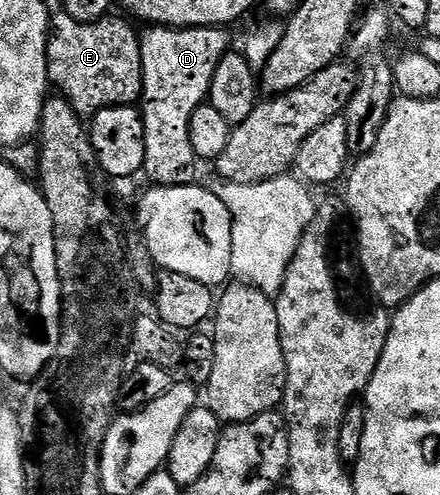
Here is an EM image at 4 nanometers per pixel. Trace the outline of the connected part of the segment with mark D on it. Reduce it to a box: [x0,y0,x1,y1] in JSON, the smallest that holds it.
[140,26,232,186]

